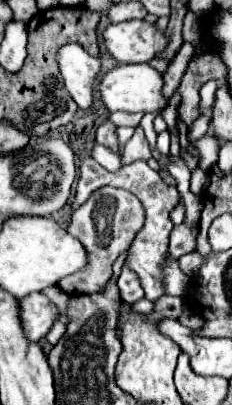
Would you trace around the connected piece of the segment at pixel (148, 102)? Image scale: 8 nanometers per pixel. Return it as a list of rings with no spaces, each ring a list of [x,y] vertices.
[[[146,63],[118,65],[112,71],[104,73],[100,81],[100,99],[110,113],[114,111],[150,113],[150,111],[162,111],[166,107],[166,99],[162,97],[162,75]]]

